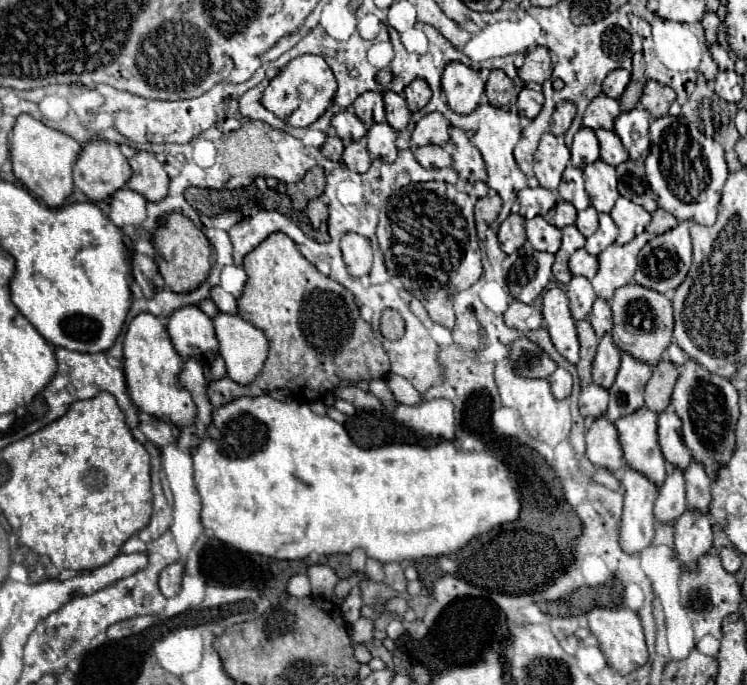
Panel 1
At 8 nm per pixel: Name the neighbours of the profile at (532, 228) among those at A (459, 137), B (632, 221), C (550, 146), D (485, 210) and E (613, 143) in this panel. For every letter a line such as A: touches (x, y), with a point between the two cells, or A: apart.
A: apart
B: apart
C: apart
D: apart
E: apart

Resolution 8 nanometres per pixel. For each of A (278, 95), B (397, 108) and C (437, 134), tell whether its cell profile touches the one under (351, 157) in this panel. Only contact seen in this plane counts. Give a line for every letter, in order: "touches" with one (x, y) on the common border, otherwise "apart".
A: apart
B: apart
C: apart

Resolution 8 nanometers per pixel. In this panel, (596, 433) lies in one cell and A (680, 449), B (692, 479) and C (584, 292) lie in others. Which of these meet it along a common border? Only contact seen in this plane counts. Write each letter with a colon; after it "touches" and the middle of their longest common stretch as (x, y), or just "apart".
A: apart
B: apart
C: apart

